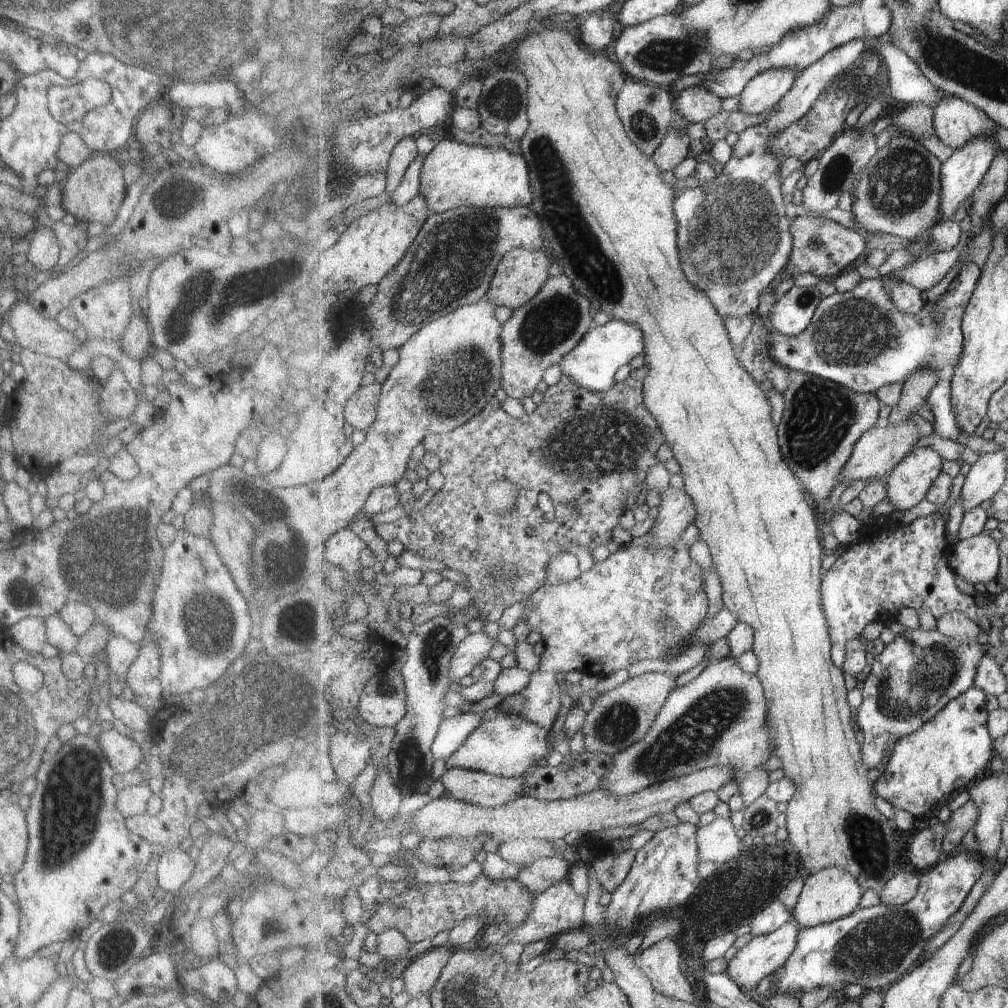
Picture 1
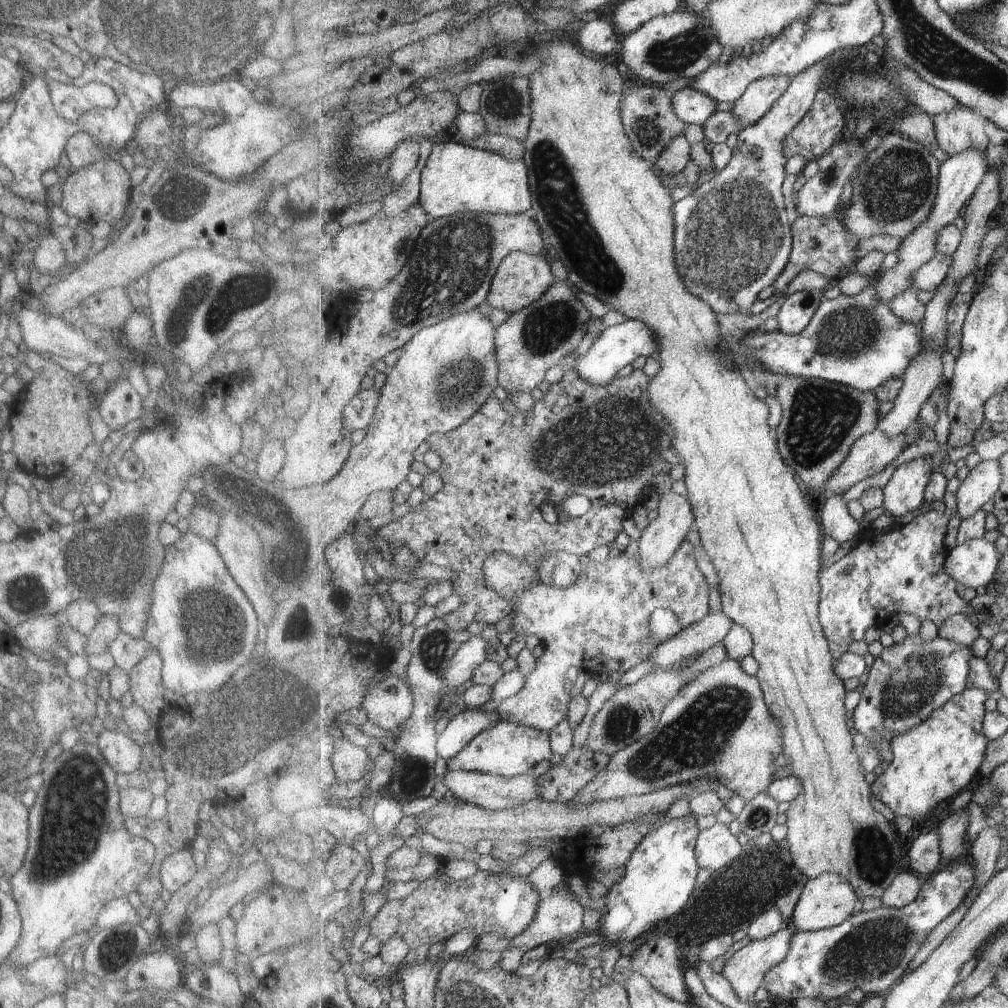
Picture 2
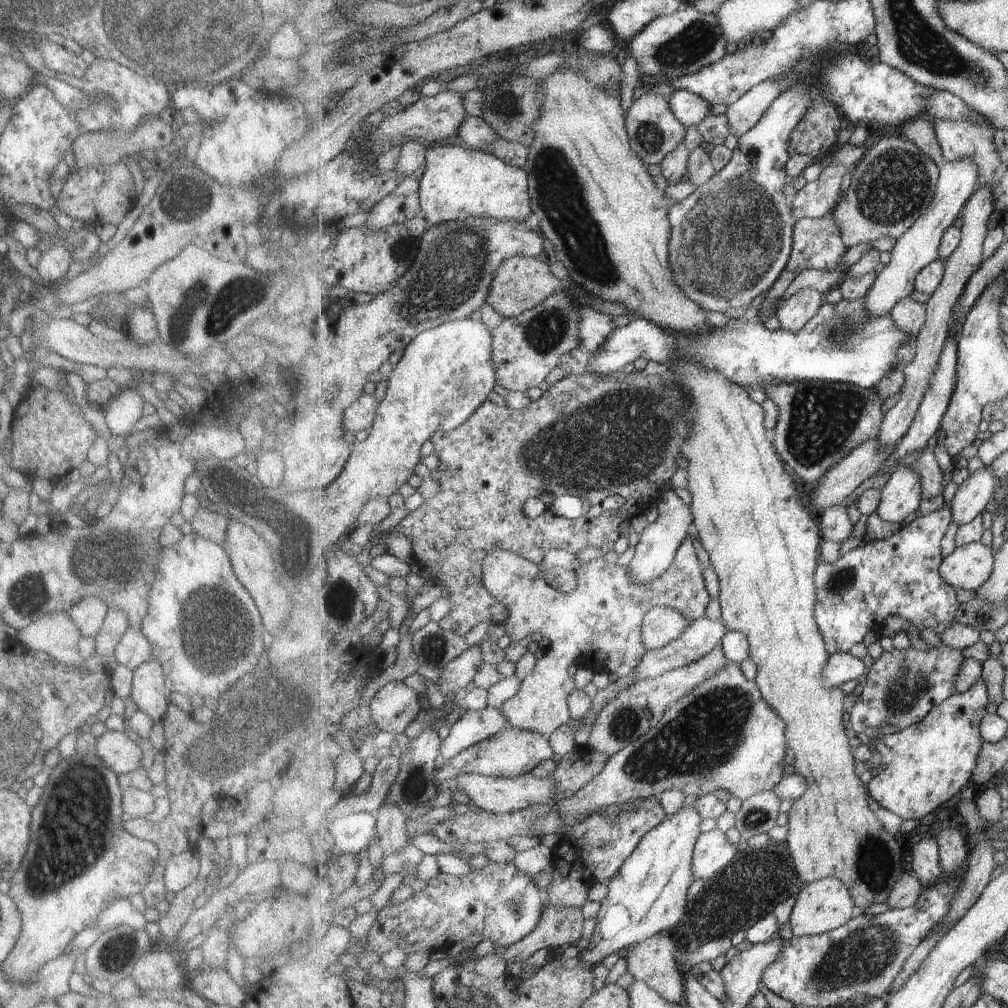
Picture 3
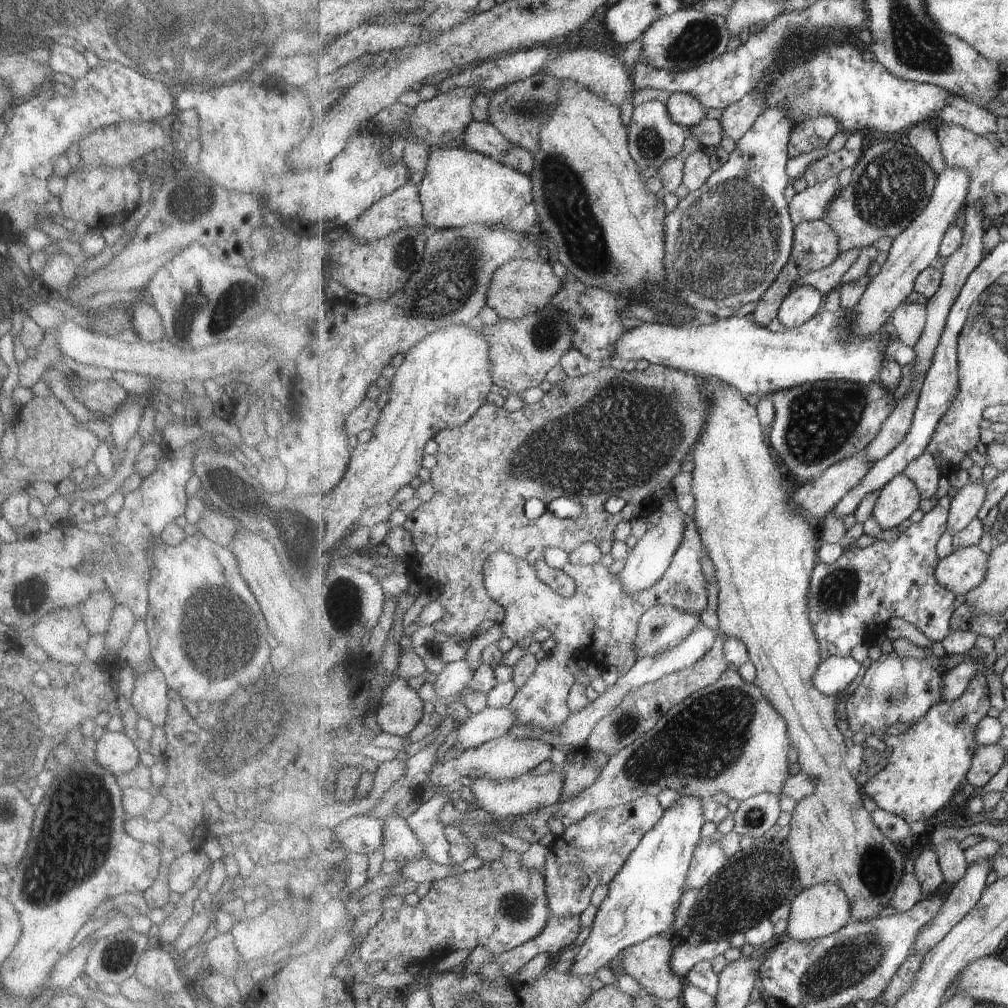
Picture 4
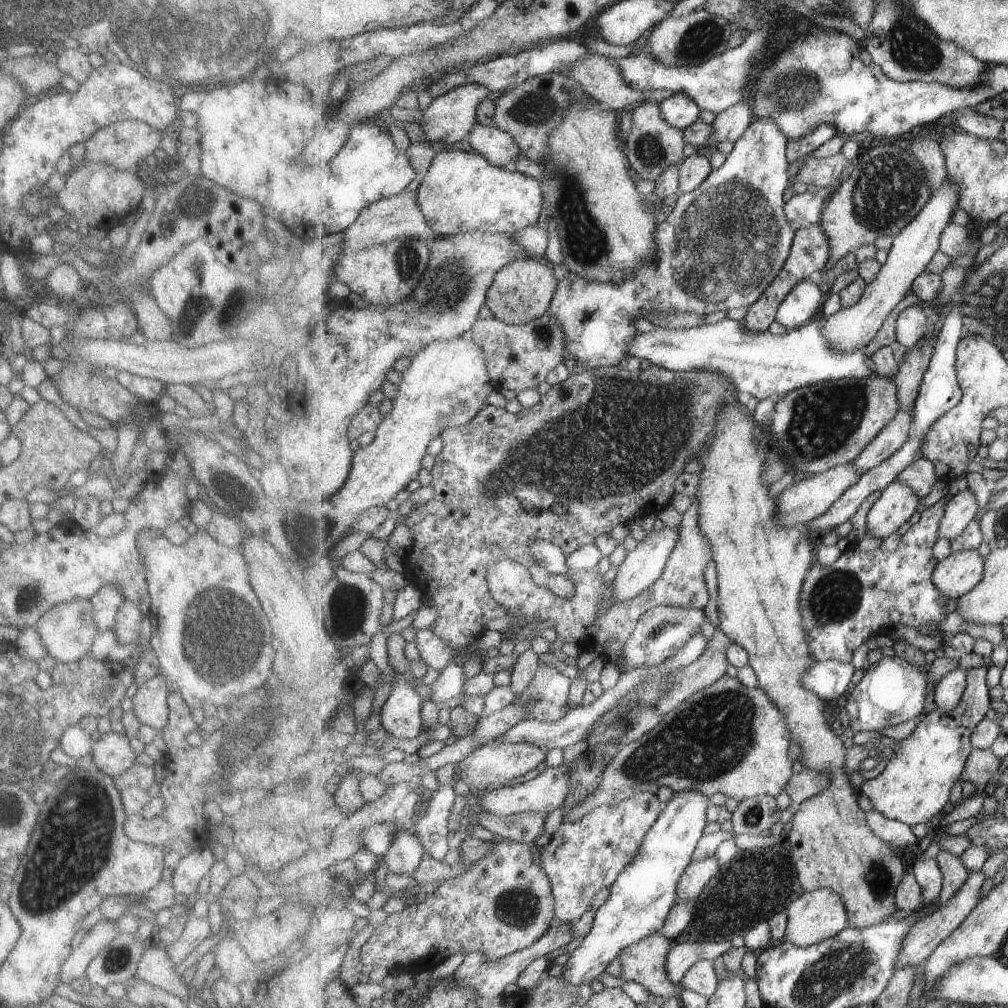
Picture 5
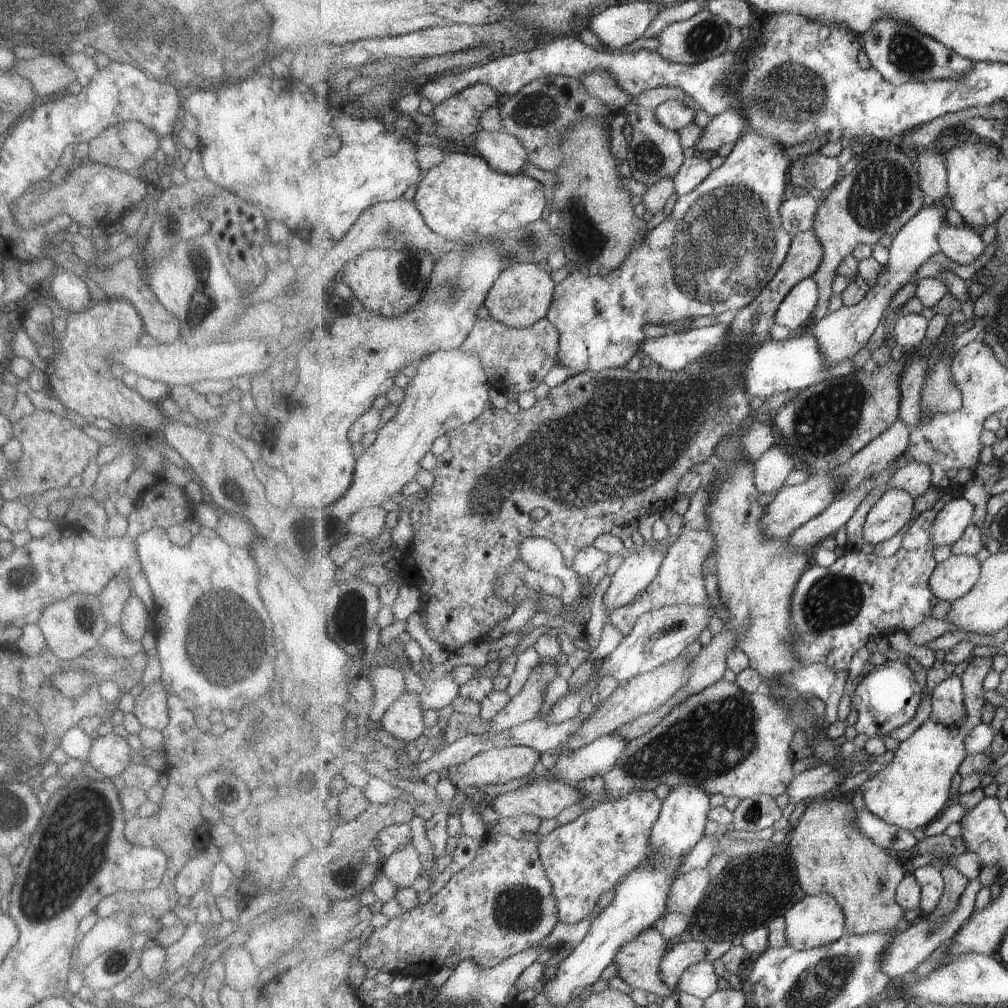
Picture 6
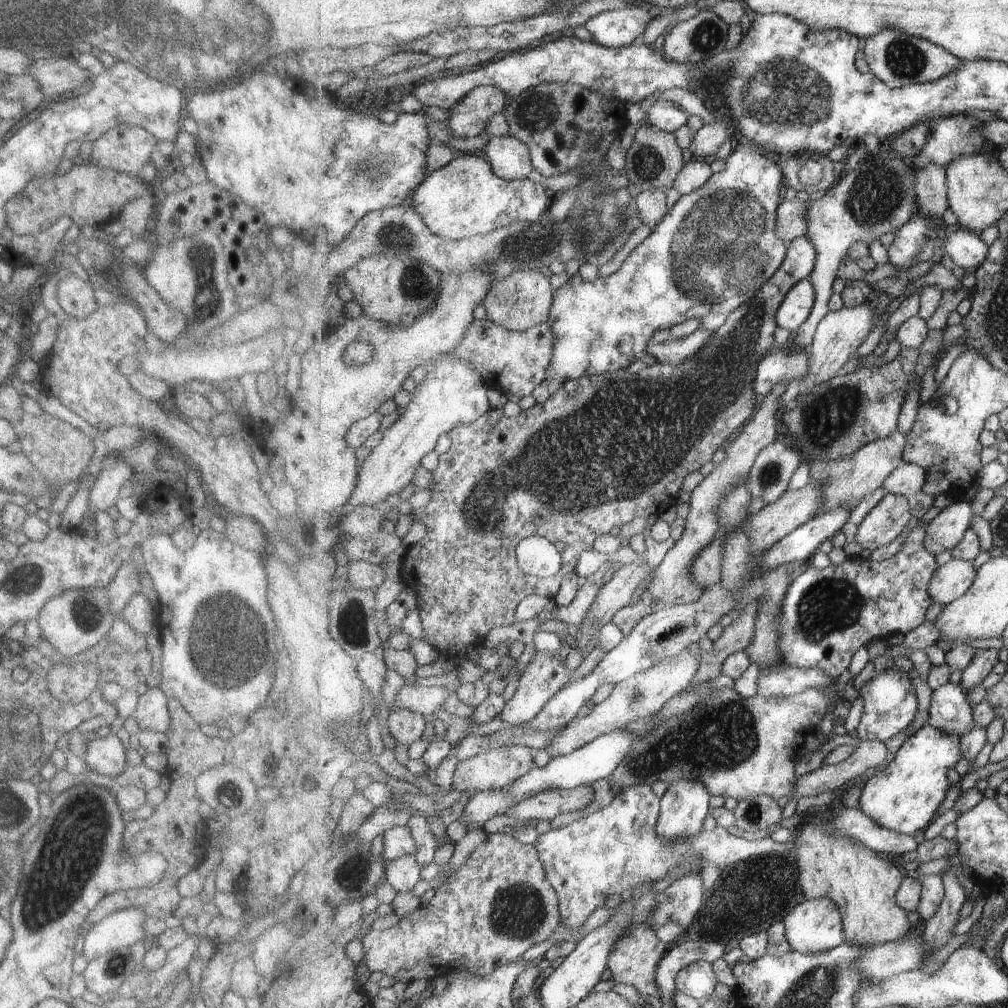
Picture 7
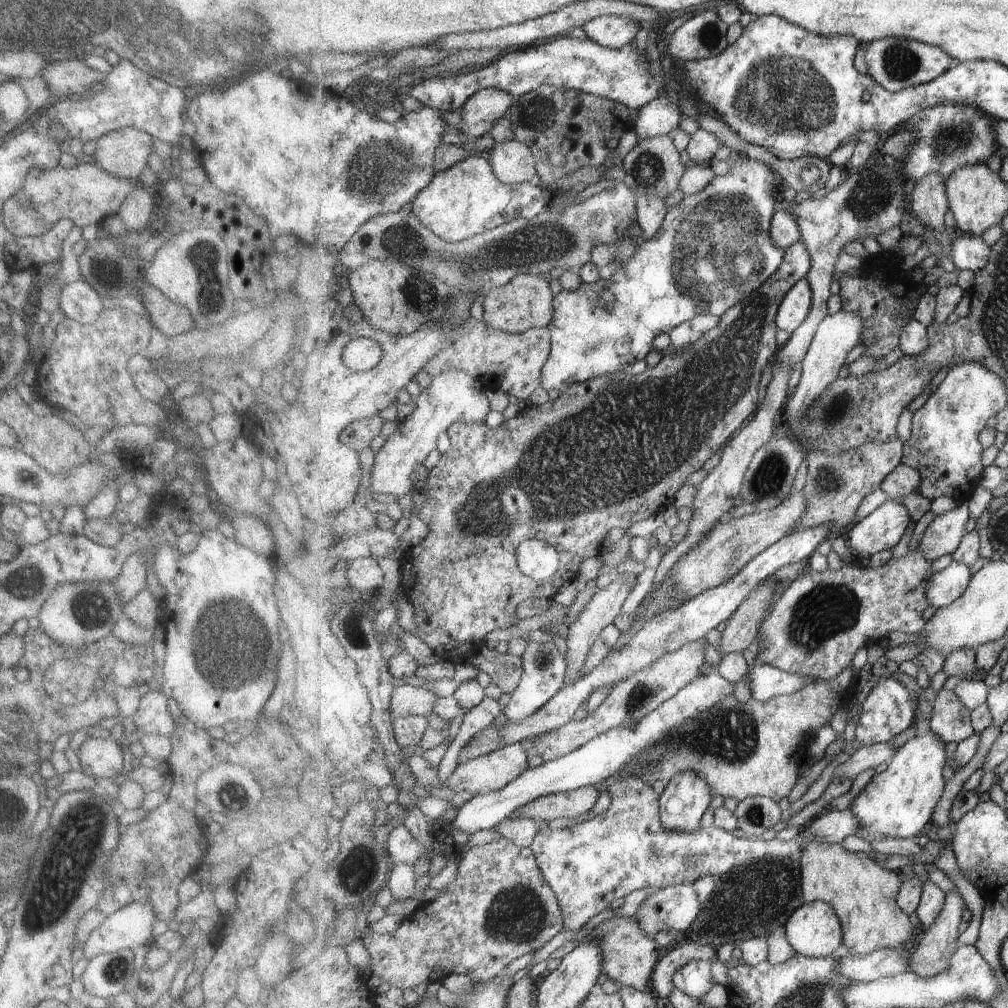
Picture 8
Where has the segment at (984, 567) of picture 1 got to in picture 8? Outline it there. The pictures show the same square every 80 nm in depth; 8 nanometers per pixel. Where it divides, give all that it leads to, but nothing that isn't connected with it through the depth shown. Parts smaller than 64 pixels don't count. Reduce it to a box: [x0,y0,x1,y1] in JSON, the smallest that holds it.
[926,561,971,609]

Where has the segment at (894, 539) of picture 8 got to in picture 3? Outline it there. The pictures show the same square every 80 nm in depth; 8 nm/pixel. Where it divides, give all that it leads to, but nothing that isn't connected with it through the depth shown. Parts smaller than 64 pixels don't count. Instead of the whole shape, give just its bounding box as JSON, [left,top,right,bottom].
[876,465,922,525]

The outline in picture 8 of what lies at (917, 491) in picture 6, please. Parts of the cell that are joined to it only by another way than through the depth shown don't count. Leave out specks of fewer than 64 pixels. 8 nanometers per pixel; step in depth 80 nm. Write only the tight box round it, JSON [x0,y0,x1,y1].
[880,462,921,500]

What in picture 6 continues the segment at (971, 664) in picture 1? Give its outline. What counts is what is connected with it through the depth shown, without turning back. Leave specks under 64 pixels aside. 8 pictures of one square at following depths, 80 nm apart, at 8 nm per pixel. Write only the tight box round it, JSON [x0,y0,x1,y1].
[850,660,925,739]

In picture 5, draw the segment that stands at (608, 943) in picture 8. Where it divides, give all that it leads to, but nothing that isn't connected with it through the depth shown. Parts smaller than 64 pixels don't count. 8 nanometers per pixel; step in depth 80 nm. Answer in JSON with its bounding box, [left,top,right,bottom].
[618,932,680,1001]

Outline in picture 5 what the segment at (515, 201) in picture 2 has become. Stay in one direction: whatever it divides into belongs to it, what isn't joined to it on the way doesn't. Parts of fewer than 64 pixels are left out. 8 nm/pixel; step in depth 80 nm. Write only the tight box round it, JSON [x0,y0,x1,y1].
[416,150,544,235]

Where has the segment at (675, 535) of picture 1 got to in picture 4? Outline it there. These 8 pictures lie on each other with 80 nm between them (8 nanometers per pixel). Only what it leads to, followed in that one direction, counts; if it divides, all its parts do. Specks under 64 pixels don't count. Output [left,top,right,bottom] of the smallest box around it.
[620,493,687,594]

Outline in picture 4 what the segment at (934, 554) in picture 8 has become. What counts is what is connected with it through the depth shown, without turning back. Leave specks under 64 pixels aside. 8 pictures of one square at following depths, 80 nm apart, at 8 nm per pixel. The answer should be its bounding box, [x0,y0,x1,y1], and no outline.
[949,482,989,532]

